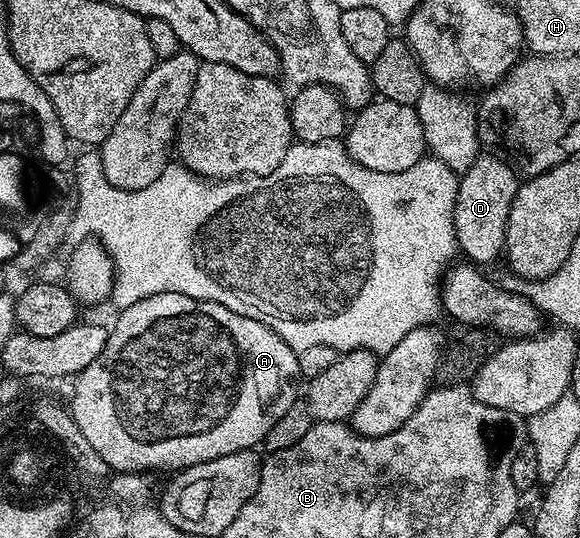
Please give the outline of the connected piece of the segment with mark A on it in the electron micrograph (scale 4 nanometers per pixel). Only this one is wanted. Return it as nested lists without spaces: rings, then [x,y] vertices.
[[[167,290],[146,296],[123,307],[116,318],[116,323],[111,323],[106,340],[106,348],[98,352],[98,360],[86,364],[82,373],[75,375],[76,391],[72,394],[70,413],[78,424],[82,436],[94,448],[94,452],[104,461],[105,467],[116,469],[116,472],[149,472],[148,470],[168,470],[175,472],[186,466],[193,466],[206,460],[214,460],[238,450],[252,450],[259,447],[264,441],[268,430],[274,426],[274,420],[286,412],[293,402],[297,401],[296,378],[300,374],[300,363],[297,351],[282,341],[276,331],[268,327],[268,323],[247,313],[239,314],[220,302],[211,302],[208,298],[196,298],[192,294],[184,294],[180,290]]]

